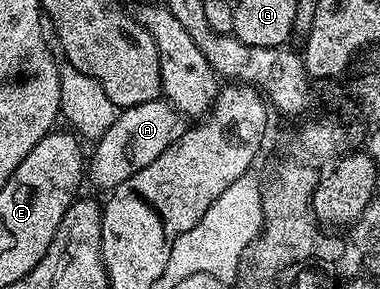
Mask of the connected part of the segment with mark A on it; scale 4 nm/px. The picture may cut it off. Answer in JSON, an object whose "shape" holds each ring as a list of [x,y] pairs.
{"shape":[[[158,98],[139,106],[118,111],[117,121],[106,132],[96,137],[93,157],[87,160],[87,180],[97,188],[112,190],[131,174],[151,166],[167,146],[179,139],[183,131],[183,117],[168,100]]]}

